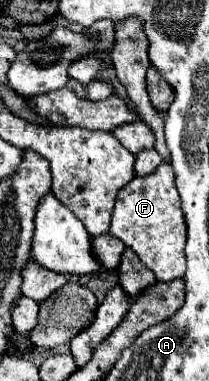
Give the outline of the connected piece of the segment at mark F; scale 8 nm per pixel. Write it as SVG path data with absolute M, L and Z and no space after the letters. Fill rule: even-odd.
M161 163L147 177L133 177L117 195L109 235L121 239L151 269L157 281L173 281L185 275L185 219L181 213L175 175L169 163Z

